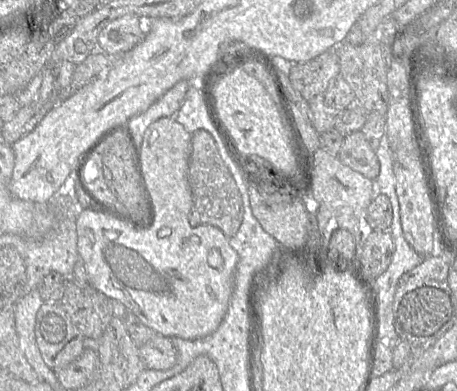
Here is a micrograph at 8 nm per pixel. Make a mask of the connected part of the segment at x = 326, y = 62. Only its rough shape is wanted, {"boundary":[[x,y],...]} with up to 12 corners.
{"boundary":[[333,49],[293,63],[288,77],[310,101],[323,96],[339,75]]}

